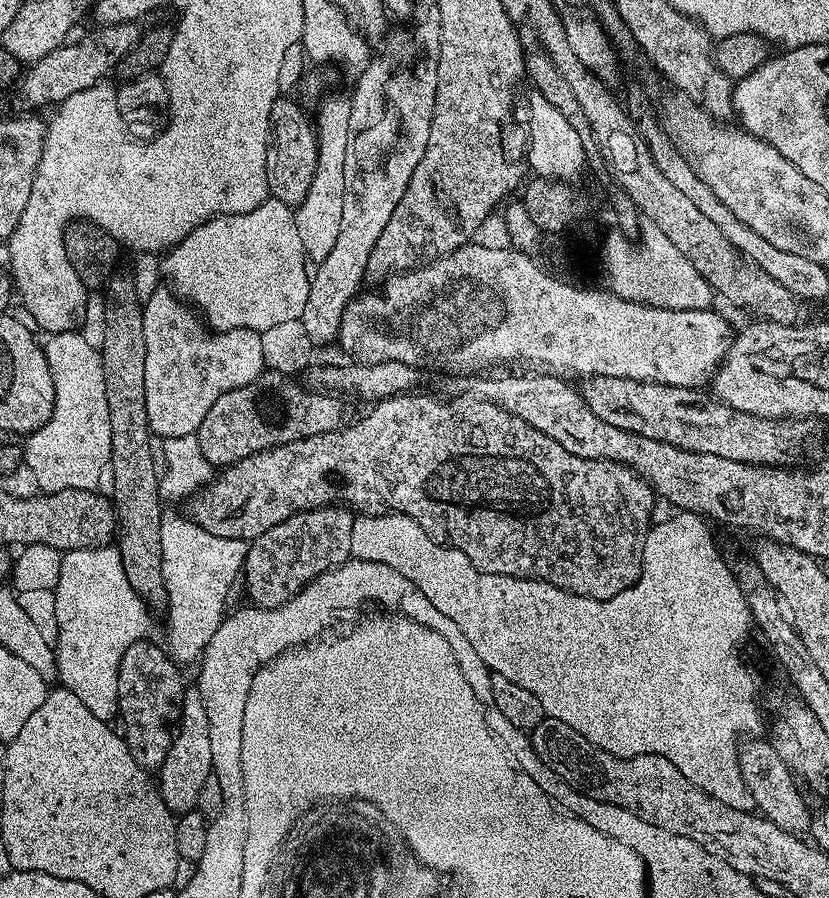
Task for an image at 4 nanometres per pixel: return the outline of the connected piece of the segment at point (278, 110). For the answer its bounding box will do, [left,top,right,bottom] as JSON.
[266,98,318,206]

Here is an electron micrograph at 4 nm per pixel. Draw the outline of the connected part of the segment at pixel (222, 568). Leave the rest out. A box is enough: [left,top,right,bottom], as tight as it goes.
[160,515,249,663]

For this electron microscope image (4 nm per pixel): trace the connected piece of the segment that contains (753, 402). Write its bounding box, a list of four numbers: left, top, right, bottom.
[712,320,791,419]

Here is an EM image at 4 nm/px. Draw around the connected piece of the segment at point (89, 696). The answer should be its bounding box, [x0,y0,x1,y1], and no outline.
[54,546,152,721]

